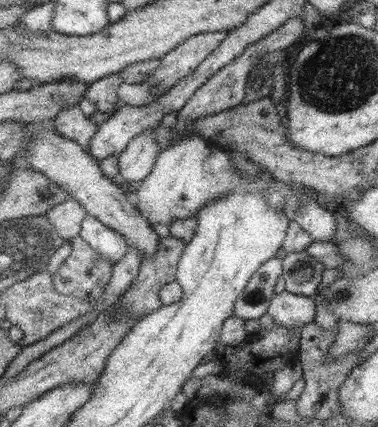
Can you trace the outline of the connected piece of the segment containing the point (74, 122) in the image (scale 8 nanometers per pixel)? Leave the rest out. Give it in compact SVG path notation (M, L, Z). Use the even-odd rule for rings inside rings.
M78 104L64 107L58 111L50 120L49 125L58 134L77 142L86 152L90 149L88 143L90 143L94 131L98 127L88 117L84 116Z

